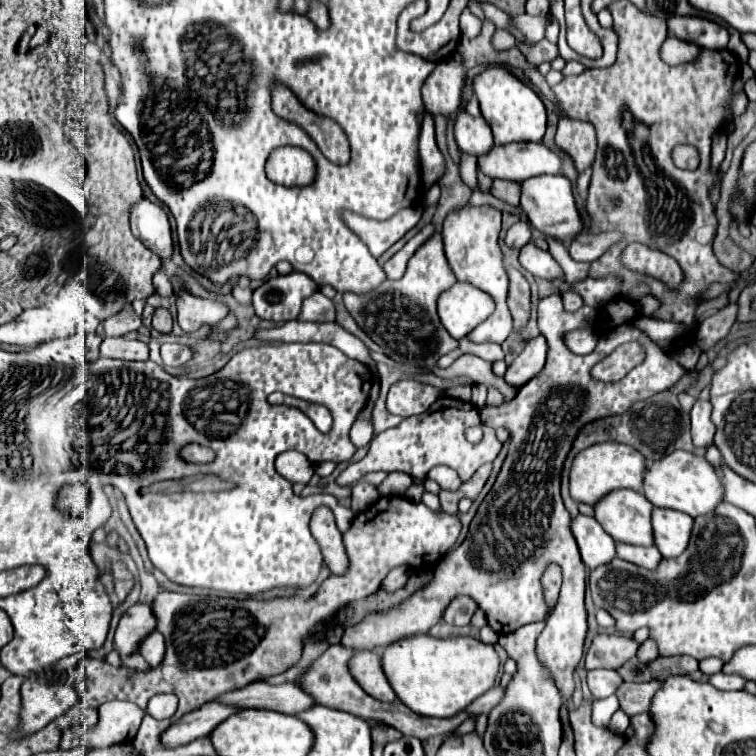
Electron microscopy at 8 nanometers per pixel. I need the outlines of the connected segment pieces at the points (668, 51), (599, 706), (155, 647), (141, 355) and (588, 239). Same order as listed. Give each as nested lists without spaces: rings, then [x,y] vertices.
[[[669,36],[665,40],[665,44],[659,48],[659,52],[661,52],[661,58],[665,64],[675,66],[675,64],[681,64],[683,60],[693,62],[699,54],[699,48],[695,44],[689,44],[689,42],[675,38],[675,36]]]
[[[609,696],[605,700],[595,700],[593,702],[593,720],[595,720],[595,726],[607,726],[613,712],[619,708],[619,702],[615,696]]]
[[[159,630],[151,632],[151,636],[143,638],[143,644],[139,644],[139,654],[145,658],[149,666],[157,666],[163,660],[165,654],[165,642]]]
[[[105,338],[101,342],[101,356],[103,358],[119,358],[119,360],[147,360],[149,346],[139,340]]]
[[[581,232],[575,240],[571,240],[571,244],[567,244],[567,252],[575,262],[593,262],[619,238],[621,234],[617,232],[607,232],[599,236]]]

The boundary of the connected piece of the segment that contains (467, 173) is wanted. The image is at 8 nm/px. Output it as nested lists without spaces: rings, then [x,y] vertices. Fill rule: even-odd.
[[[461,152],[459,172],[461,172],[461,178],[463,178],[471,188],[477,186],[477,176],[475,176],[475,174],[477,174],[477,158],[475,158],[475,156]]]

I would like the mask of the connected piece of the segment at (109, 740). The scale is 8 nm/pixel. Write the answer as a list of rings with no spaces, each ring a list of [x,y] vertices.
[[[105,702],[99,708],[99,722],[81,735],[68,728],[61,736],[61,749],[69,750],[78,746],[105,748],[113,744],[131,742],[143,720],[143,710],[131,702]]]

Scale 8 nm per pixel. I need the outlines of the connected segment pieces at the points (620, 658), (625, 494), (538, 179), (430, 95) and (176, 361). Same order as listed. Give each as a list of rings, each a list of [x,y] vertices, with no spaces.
[[[597,634],[587,650],[585,666],[593,668],[619,668],[635,656],[639,642],[633,636],[623,634]]]
[[[625,488],[603,496],[603,500],[593,506],[597,522],[615,542],[641,546],[653,544],[651,508],[653,504],[643,494]]]
[[[557,174],[557,176],[533,176],[531,180],[521,182],[521,210],[527,214],[529,222],[533,224],[533,228],[541,230],[543,234],[555,236],[555,238],[567,238],[567,236],[577,236],[583,230],[577,206],[575,206],[575,198],[573,198],[573,188],[571,182]]]
[[[459,54],[437,64],[421,88],[423,108],[431,116],[453,116],[461,106],[461,88],[465,80],[465,70]]]
[[[163,344],[161,346],[161,358],[163,358],[165,366],[179,368],[185,362],[189,362],[193,358],[193,354],[195,354],[195,350],[187,344]]]

